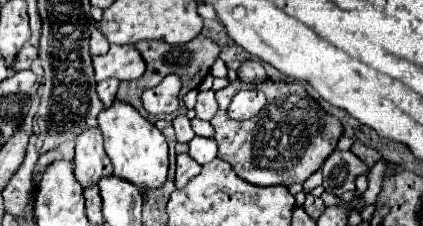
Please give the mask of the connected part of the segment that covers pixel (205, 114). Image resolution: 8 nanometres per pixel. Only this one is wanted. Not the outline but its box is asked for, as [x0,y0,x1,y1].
[195,90,219,120]

